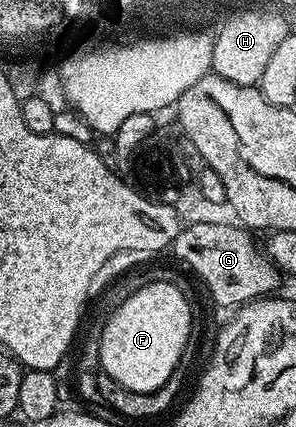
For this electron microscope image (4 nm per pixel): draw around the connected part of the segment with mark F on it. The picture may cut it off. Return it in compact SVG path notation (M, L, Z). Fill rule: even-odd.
M155 281L143 286L141 290L122 302L120 308L109 318L101 334L99 367L109 378L134 392L152 392L161 386L180 367L179 359L183 356L191 340L191 315L187 296L169 282Z

